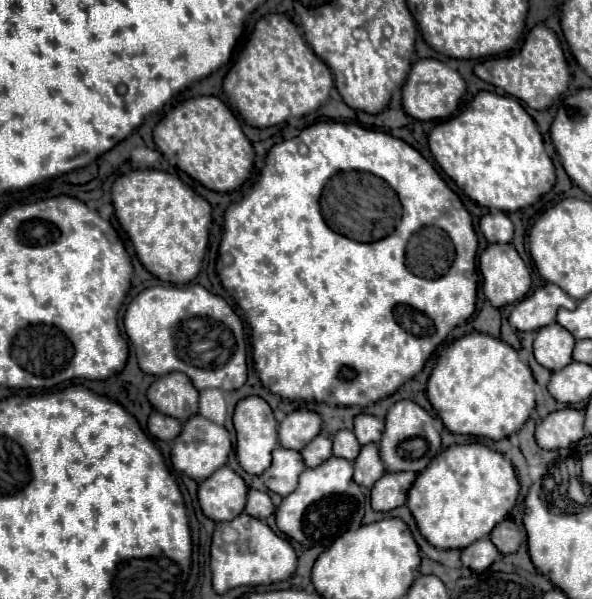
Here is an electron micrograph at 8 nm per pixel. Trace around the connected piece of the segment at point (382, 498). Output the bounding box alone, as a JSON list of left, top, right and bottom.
[371,472,415,512]

